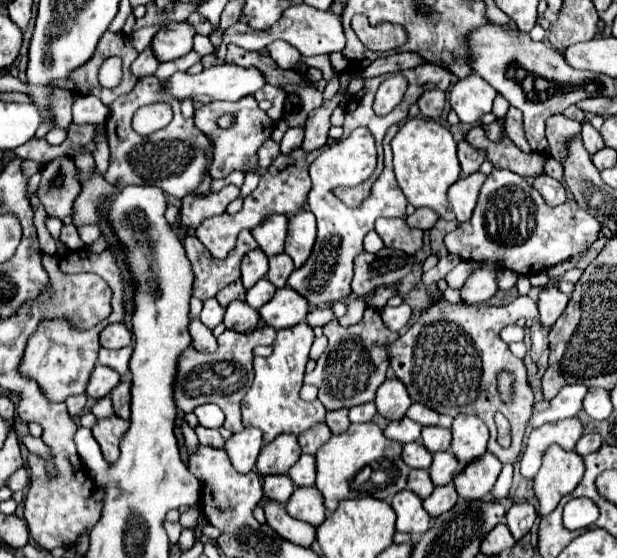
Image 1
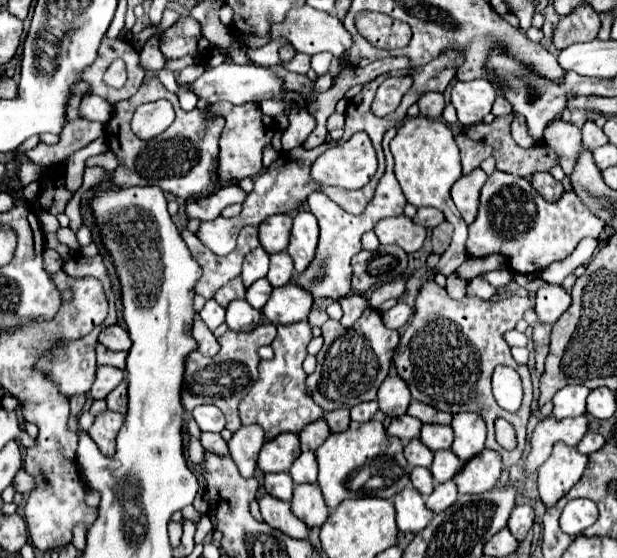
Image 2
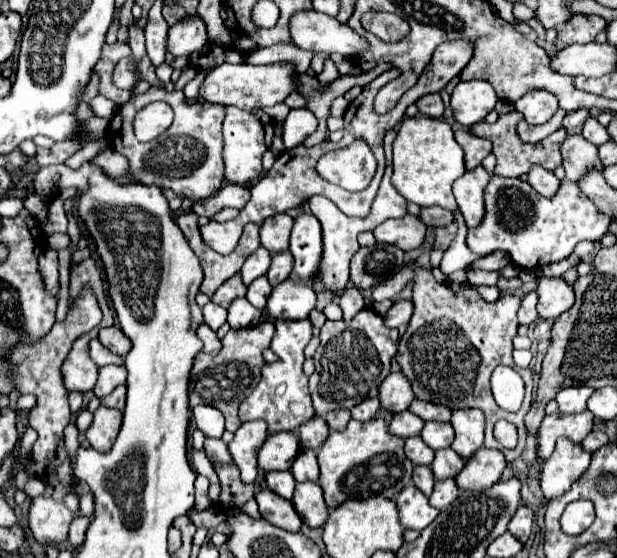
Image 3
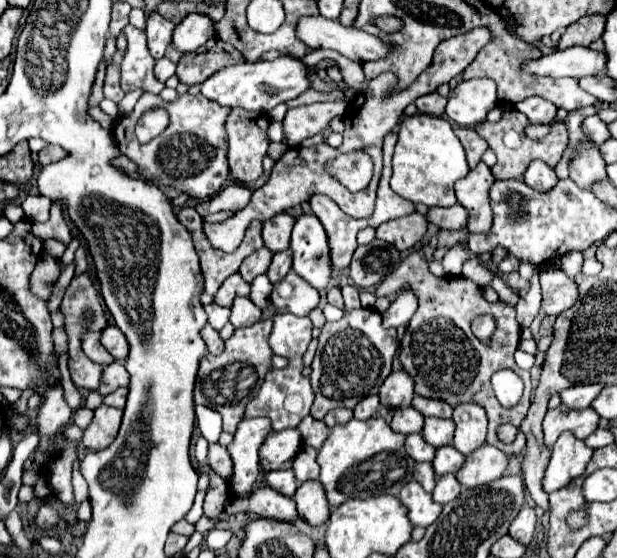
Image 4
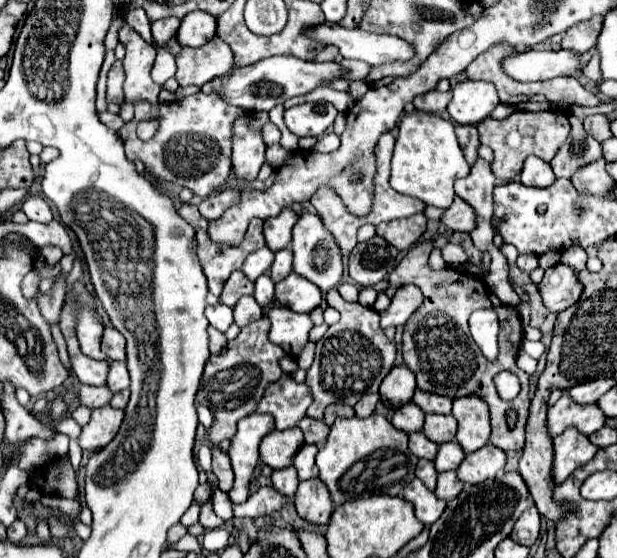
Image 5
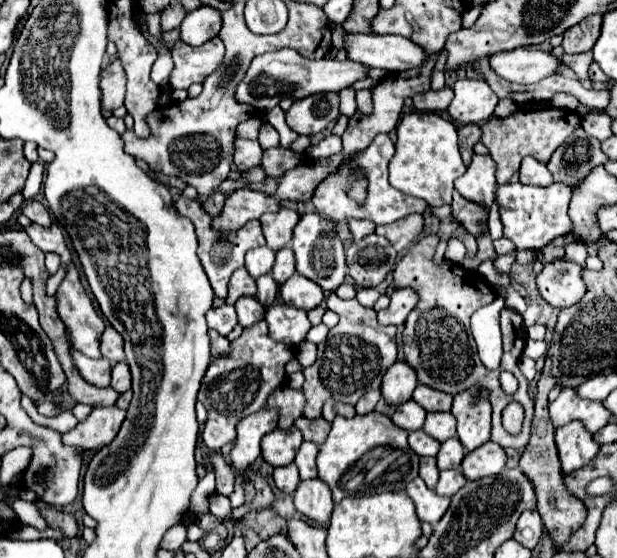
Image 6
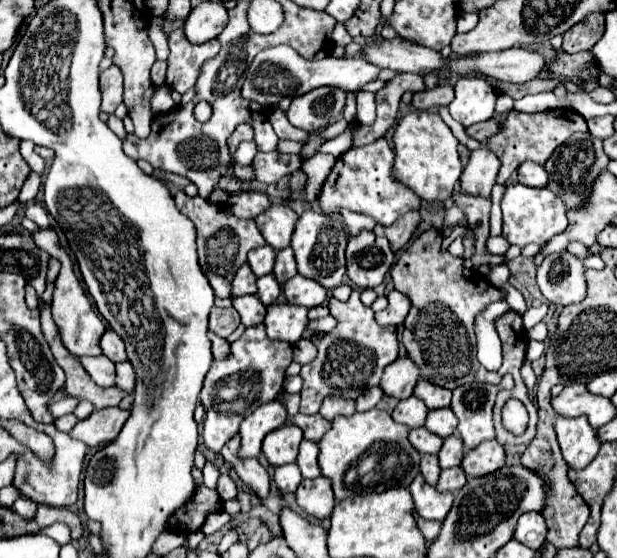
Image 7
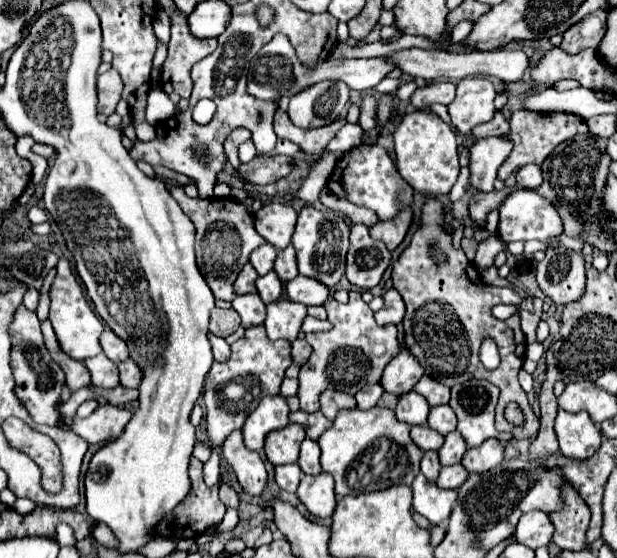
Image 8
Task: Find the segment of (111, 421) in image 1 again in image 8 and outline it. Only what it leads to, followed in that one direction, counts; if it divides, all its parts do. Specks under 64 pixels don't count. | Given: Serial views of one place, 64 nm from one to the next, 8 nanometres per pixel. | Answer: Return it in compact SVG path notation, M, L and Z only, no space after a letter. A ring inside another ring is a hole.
M104 404L98 406L88 418L76 418L72 424L72 432L76 432L88 444L102 444L120 436L130 418L132 418L130 410Z

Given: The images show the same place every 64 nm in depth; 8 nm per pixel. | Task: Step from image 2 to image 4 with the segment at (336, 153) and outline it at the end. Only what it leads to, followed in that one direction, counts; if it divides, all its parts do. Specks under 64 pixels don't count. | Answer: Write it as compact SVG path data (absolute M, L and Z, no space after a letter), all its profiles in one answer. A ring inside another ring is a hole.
M364 150L338 154L336 158L326 162L326 172L334 176L340 184L344 184L350 192L364 190L372 178L372 170L372 158Z

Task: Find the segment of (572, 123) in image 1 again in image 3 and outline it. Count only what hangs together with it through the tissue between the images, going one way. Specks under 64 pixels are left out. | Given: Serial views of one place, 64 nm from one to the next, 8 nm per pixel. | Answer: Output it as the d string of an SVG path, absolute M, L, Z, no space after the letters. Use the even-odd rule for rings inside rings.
M568 134L562 144L560 144L560 152L562 152L562 166L566 170L566 178L576 182L582 174L584 168L588 164L598 166L598 148L594 144L588 144L580 134Z

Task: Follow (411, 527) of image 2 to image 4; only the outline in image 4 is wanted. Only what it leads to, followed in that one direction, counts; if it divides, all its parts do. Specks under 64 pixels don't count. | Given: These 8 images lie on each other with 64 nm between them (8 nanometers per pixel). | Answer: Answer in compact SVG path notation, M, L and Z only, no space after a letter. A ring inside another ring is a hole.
M408 482L400 492L400 502L408 508L408 520L412 526L430 526L442 512L442 506L432 500L430 494L416 482Z

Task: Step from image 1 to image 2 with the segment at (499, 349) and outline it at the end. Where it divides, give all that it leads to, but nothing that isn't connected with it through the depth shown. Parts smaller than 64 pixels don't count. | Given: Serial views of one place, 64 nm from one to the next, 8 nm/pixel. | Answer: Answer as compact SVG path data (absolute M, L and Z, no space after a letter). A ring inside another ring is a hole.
M434 280L426 282L416 298L416 312L408 330L400 336L400 342L394 350L394 366L398 376L408 384L412 398L424 404L430 404L442 412L476 412L482 414L488 426L488 448L502 456L504 468L514 466L522 452L526 440L526 424L531 416L533 387L530 384L530 372L526 366L520 366L512 354L510 346L502 338L506 330L514 330L518 320L526 310L534 308L534 300L529 297L510 296L498 302L484 302L464 296L462 300L452 300L444 288ZM498 364L512 366L522 380L524 398L518 412L506 412L500 408L492 396L492 372ZM506 418L514 430L518 446L508 452L494 440L494 420Z

